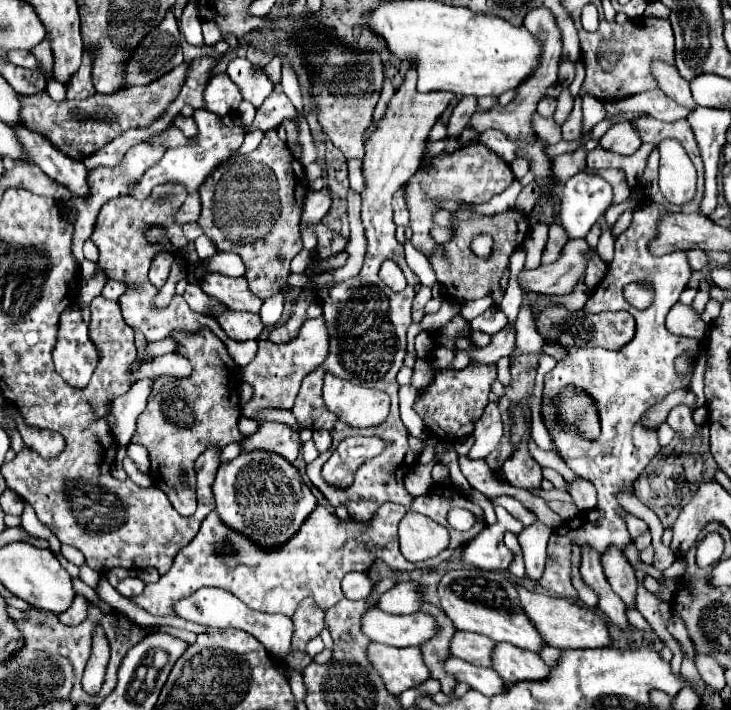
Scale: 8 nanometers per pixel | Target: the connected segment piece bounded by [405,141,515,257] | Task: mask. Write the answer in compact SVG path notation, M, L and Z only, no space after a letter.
M477 141L463 145L453 153L439 153L431 157L427 163L419 167L415 177L407 183L405 203L411 213L413 247L427 257L433 257L437 253L439 243L431 237L431 229L435 227L433 215L439 211L441 201L455 201L461 205L487 203L493 195L503 193L513 183L513 179L515 177L511 167L503 159L499 159L499 155L495 155L491 149L487 149L483 143Z

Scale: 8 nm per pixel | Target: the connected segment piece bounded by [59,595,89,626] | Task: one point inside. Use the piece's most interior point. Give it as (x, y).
(77, 613)

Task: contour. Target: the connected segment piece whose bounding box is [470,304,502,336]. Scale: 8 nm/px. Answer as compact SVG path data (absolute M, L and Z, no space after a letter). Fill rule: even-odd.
M494 304L489 307L482 315L474 318L470 322L471 329L473 331L483 331L491 336L500 331L500 328L498 328L497 325L492 323L493 318L488 316L490 313L493 314L502 311L497 309L500 309L499 306Z

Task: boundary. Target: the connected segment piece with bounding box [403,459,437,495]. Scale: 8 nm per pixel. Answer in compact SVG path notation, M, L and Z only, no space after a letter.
M437 459L429 465L413 465L409 469L409 473L405 475L405 489L411 493L411 495L425 495L427 493L427 487L431 487L433 479L431 479L431 467L437 463Z

